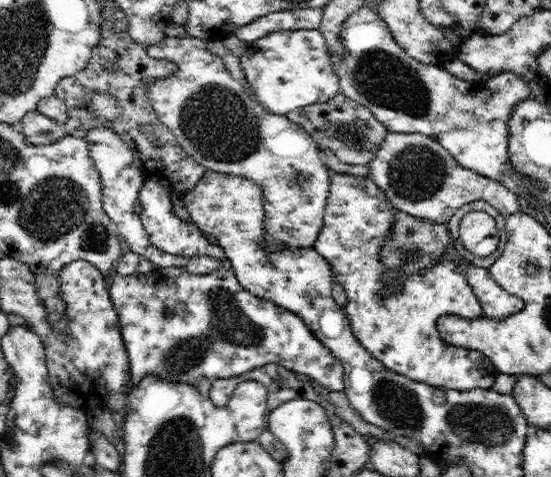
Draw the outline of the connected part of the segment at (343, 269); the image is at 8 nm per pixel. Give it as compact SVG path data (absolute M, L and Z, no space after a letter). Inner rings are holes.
M330 172L330 192L325 206L324 224L319 237L313 244L319 255L331 264L333 279L339 282L347 293L347 313L350 327L359 343L375 359L378 359L389 370L399 373L420 383L425 383L443 390L455 389L469 392L471 389L490 389L499 373L492 361L483 353L466 347L457 347L446 342L439 334L437 325L443 316L453 315L467 320L483 316L479 300L467 284L462 269L457 268L451 260L442 260L431 269L407 277L401 273L394 278L400 285L400 291L385 296L385 266L379 262L379 251L386 235L394 224L395 209L387 199L385 192L370 178L370 176L355 176L351 174Z

